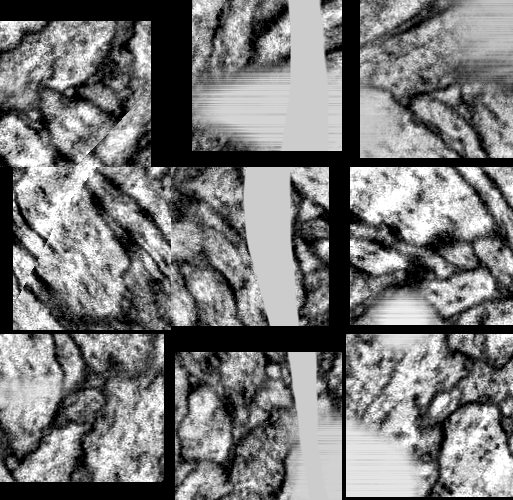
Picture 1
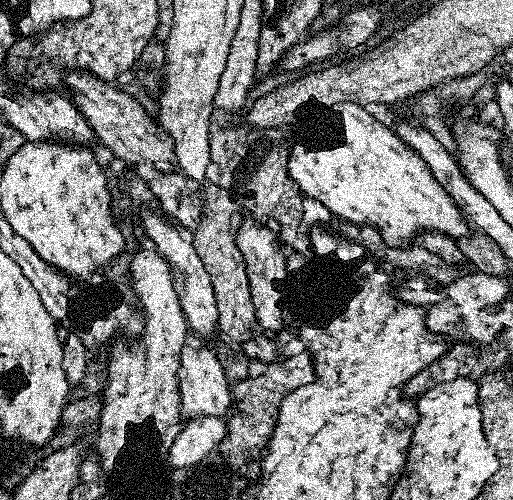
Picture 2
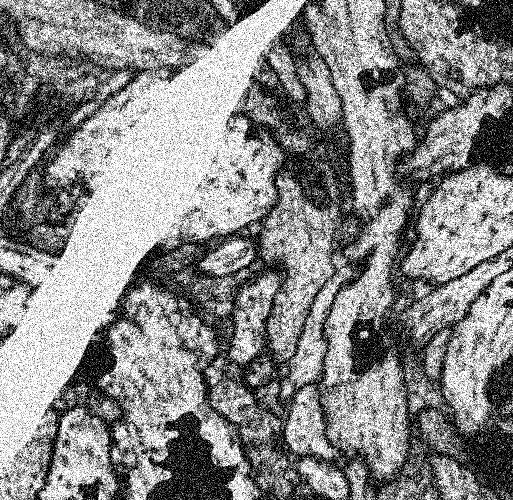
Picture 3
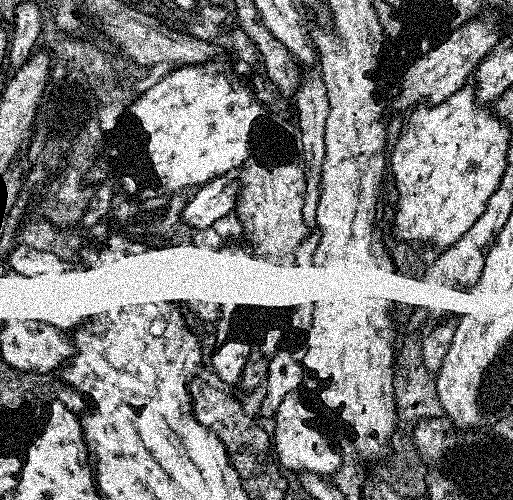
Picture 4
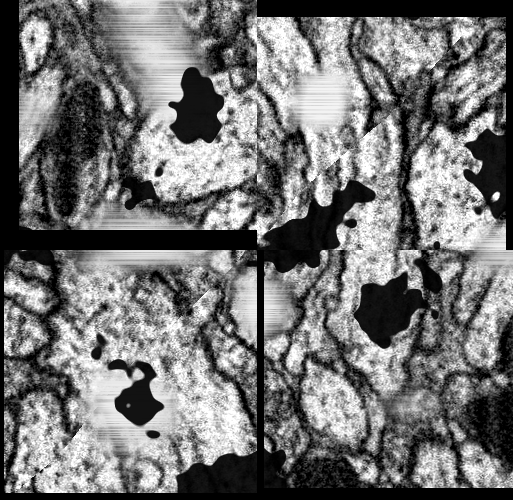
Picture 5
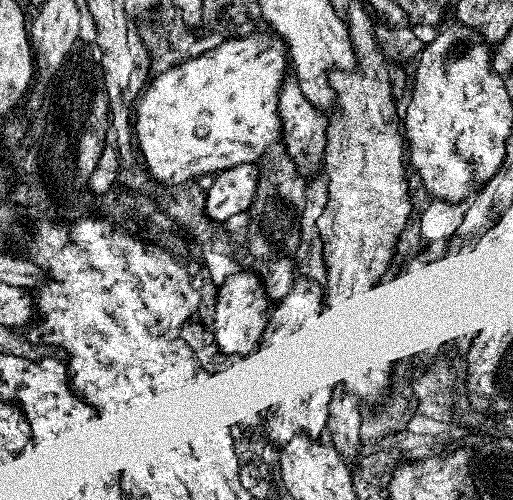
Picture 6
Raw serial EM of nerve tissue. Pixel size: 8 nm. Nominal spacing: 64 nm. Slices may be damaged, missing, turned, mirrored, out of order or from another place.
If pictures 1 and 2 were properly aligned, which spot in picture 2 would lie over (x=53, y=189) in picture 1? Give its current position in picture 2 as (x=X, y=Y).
(x=42, y=192)

